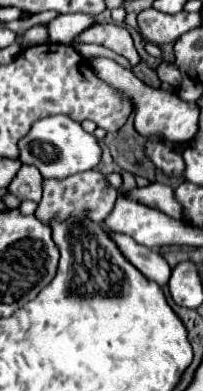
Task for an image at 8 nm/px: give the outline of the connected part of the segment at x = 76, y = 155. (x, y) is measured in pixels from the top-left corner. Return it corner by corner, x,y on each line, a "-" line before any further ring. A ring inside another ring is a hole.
57,114
37,120
37,124
33,124
33,128
19,140
19,160
35,166
43,178
67,178
71,174
95,168
101,160
101,148
97,138
85,132
79,122

